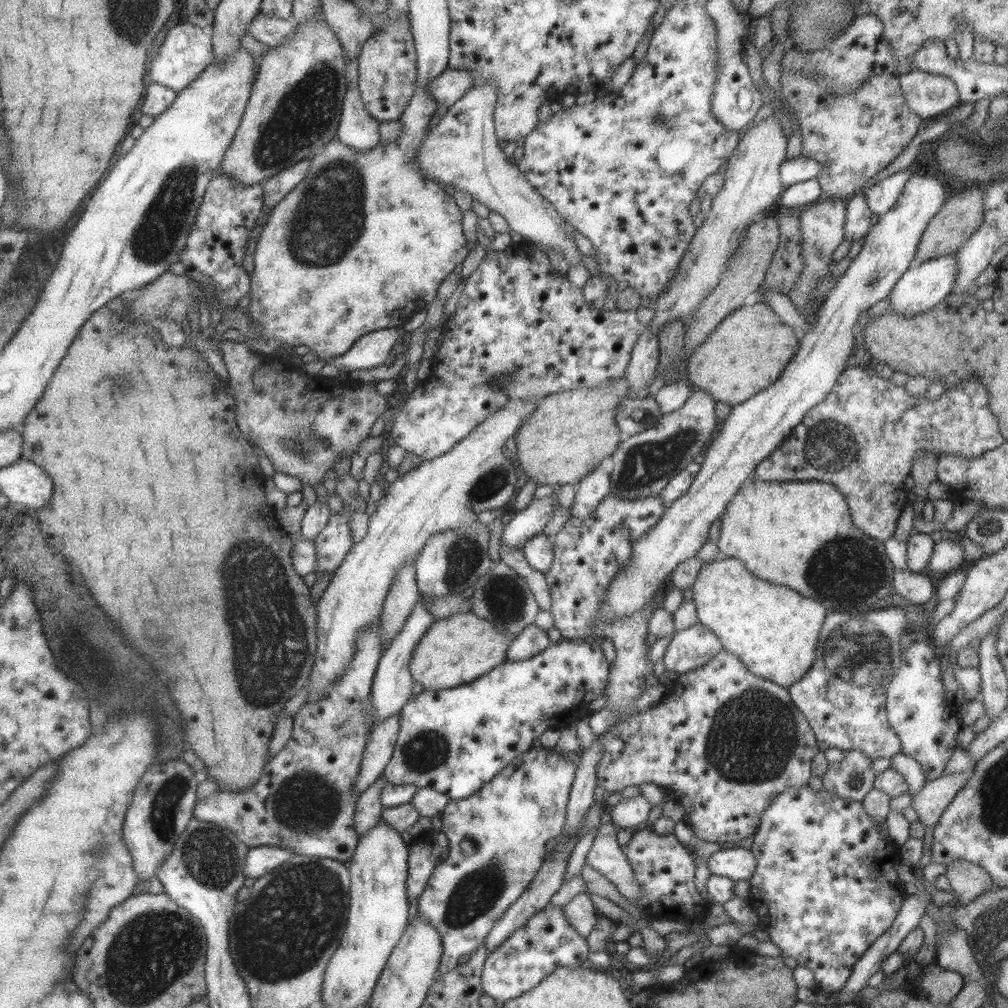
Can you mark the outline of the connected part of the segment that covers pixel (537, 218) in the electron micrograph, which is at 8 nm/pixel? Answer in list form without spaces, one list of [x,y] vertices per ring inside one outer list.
[[[483,82],[454,102],[427,132],[418,149],[415,167],[443,187],[451,185],[455,190],[465,191],[472,199],[484,204],[489,212],[501,215],[510,230],[521,237],[557,250],[571,266],[582,264],[581,253],[573,241],[574,228],[525,180],[517,165],[505,159],[497,146],[493,126],[495,100],[496,85]]]

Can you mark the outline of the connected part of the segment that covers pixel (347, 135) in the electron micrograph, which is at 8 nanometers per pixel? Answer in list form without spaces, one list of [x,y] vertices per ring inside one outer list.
[[[344,57],[346,94],[342,102],[336,137],[344,146],[362,152],[372,150],[375,144],[381,144],[380,121],[369,116],[359,96],[357,61]]]

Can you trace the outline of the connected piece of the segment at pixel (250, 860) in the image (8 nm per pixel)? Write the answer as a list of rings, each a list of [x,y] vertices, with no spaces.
[[[279,846],[249,847],[245,863],[243,863],[243,876],[261,878],[273,868],[281,866],[281,863],[289,859],[291,855],[295,855],[293,850],[279,848]]]

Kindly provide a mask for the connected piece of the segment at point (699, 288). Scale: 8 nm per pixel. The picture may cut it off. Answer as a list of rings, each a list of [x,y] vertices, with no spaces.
[[[764,112],[763,121],[751,127],[739,139],[730,155],[724,171],[721,190],[712,196],[711,206],[700,227],[695,230],[688,247],[677,266],[677,272],[667,283],[667,289],[655,300],[653,318],[647,322],[645,331],[657,335],[659,327],[673,317],[687,318],[699,302],[714,289],[727,268],[727,259],[745,234],[750,222],[758,219],[762,210],[773,211],[785,186],[780,181],[779,166],[784,162],[787,137],[781,129],[779,113]]]

